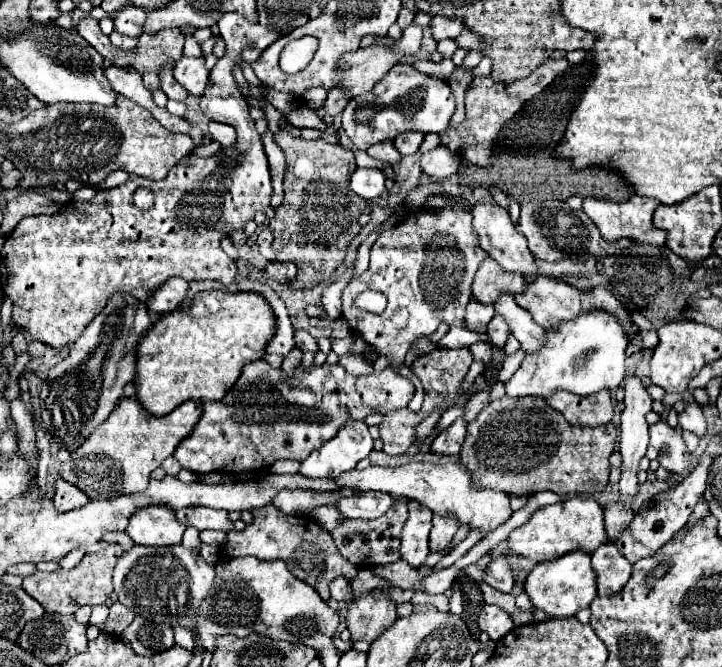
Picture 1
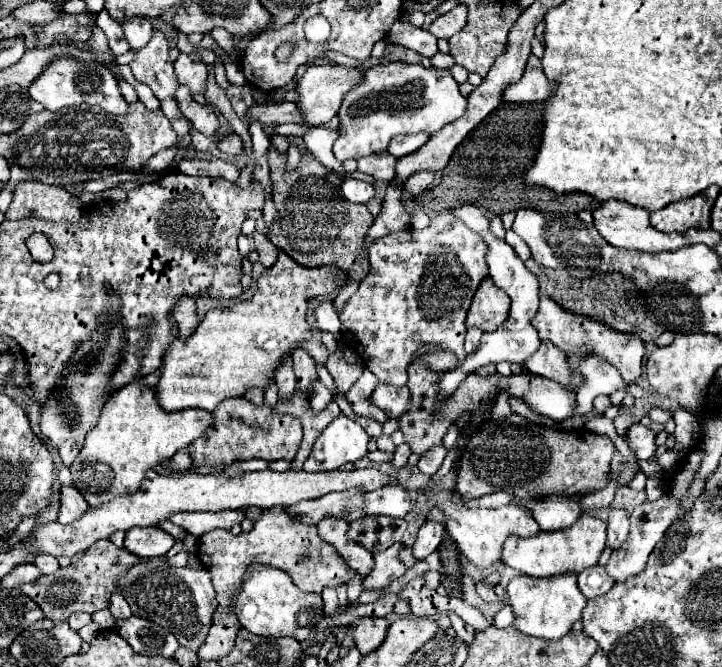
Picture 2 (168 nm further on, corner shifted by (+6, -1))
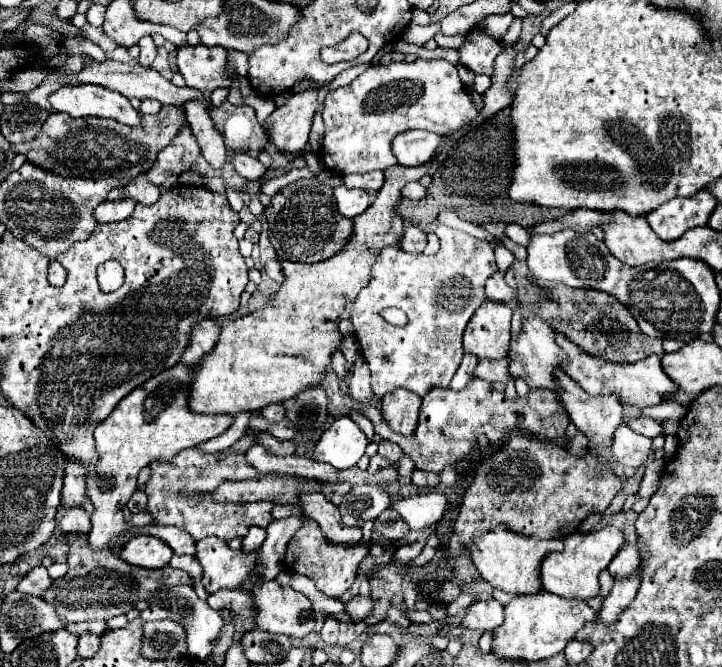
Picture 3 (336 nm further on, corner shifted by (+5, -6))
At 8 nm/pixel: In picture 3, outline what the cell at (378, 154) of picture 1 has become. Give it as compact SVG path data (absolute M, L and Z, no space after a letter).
M370 171L370 173L352 173L344 177L346 187L358 187L366 191L378 191L384 185L384 173L382 171Z

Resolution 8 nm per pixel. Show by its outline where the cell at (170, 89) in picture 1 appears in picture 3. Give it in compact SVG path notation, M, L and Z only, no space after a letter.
M190 99L184 103L184 111L186 111L186 121L190 123L190 129L194 131L194 137L202 149L204 159L214 169L220 169L226 161L226 145L214 121L210 119L206 105L202 105L202 101L198 99Z

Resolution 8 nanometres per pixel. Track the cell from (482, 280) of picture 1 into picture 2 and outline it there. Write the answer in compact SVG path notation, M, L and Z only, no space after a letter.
M483 280L467 312L465 326L479 328L481 332L493 332L497 330L497 326L501 326L501 320L507 320L507 316L509 296L501 288L495 288L493 280Z

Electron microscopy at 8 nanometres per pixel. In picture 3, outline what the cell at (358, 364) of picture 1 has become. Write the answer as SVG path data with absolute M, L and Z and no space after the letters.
M472 379L468 387L464 387L462 391L454 391L450 387L430 389L430 393L422 397L418 427L414 435L410 437L404 437L390 429L390 425L382 417L382 411L378 409L381 402L382 399L376 395L372 395L372 399L368 401L362 401L364 415L374 423L374 431L382 439L388 439L400 445L400 449L406 455L410 455L416 469L426 469L426 471L436 471L436 473L440 473L446 465L456 463L462 457L468 457L472 447L476 445L476 437L482 433L492 443L502 443L504 437L512 433L514 429L524 429L540 437L556 439L564 435L570 423L568 413L564 413L562 409L564 407L562 401L550 389L530 389L530 393L524 399L522 397L508 399L504 393L494 391L486 381L480 381L480 379Z

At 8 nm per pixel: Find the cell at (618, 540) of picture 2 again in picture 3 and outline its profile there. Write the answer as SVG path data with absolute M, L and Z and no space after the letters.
M626 541L622 545L622 549L616 553L616 557L610 561L608 565L608 571L612 573L612 577L628 577L628 573L632 573L636 567L638 567L638 549L634 543Z

